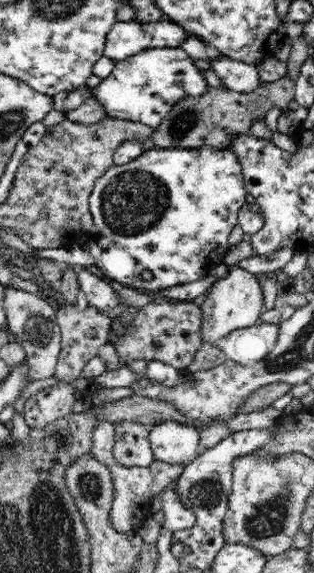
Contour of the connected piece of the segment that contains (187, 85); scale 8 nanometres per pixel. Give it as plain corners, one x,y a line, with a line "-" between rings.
155,48
140,51
137,55
115,63
114,70
106,79
102,78
102,83
94,88
93,96
108,112
108,116
121,120
128,120
134,123
142,123
156,128
166,117
170,108
180,99
186,97
200,97
208,93
208,86
200,71
194,65
194,59
185,54
180,48

